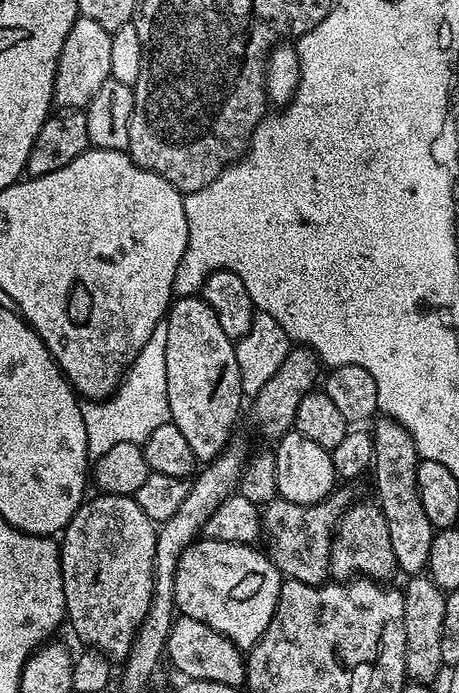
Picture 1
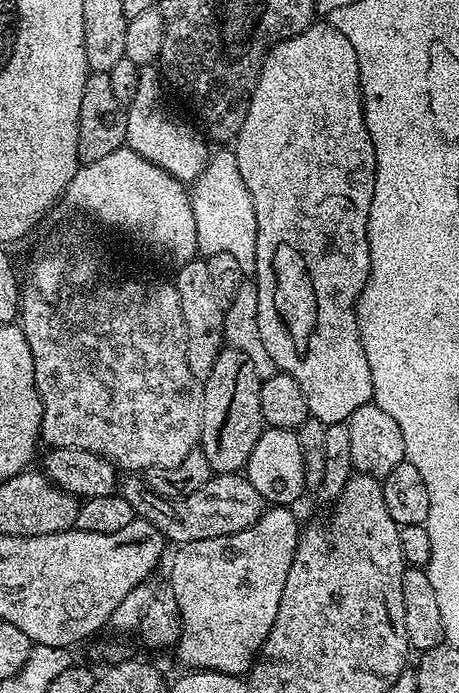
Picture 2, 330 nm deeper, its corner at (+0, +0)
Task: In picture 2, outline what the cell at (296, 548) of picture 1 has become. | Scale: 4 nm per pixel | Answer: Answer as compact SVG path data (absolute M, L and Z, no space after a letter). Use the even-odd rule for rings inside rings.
M234 472L213 475L212 480L202 486L202 490L194 490L194 494L179 498L159 496L136 474L125 475L118 492L126 498L126 502L130 502L139 519L150 522L150 526L164 535L165 541L172 543L173 540L173 545L176 546L198 542L202 538L222 538L226 534L238 534L238 530L254 526L254 522L258 522L258 518L266 511L262 494L254 490L247 475Z

